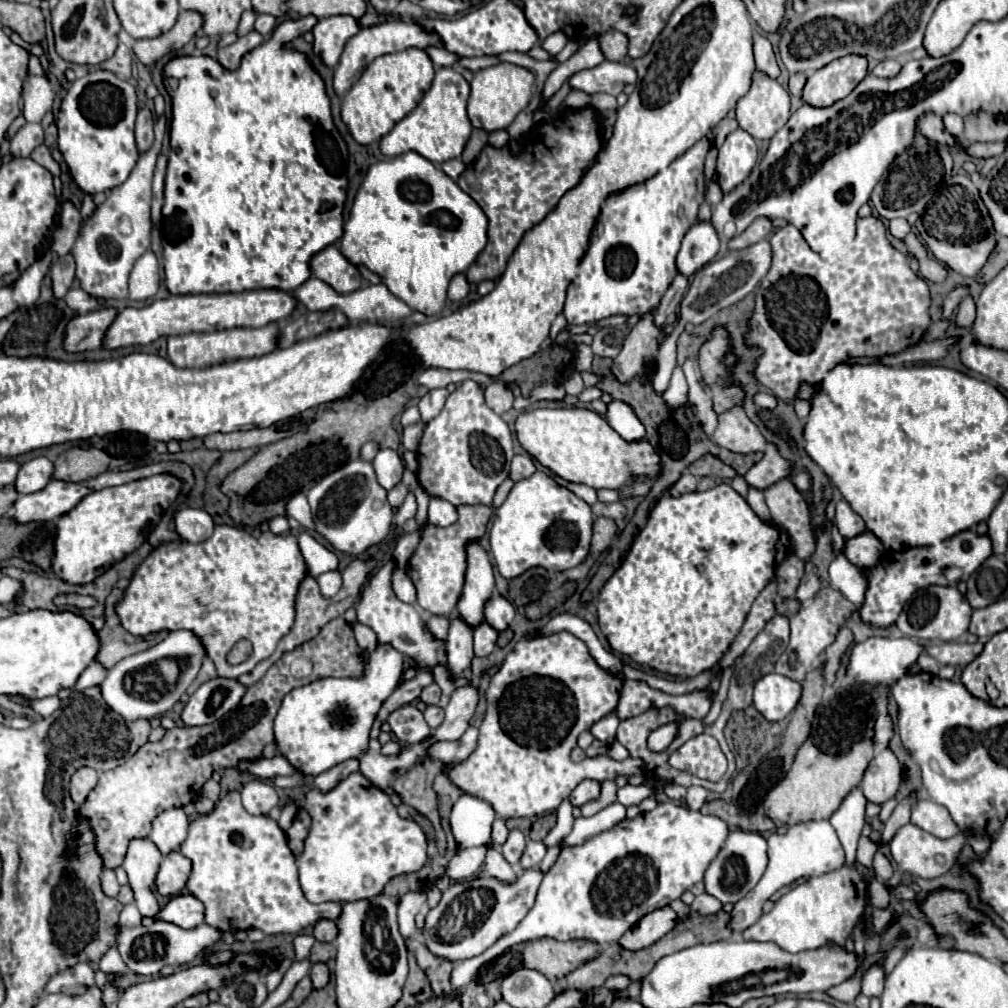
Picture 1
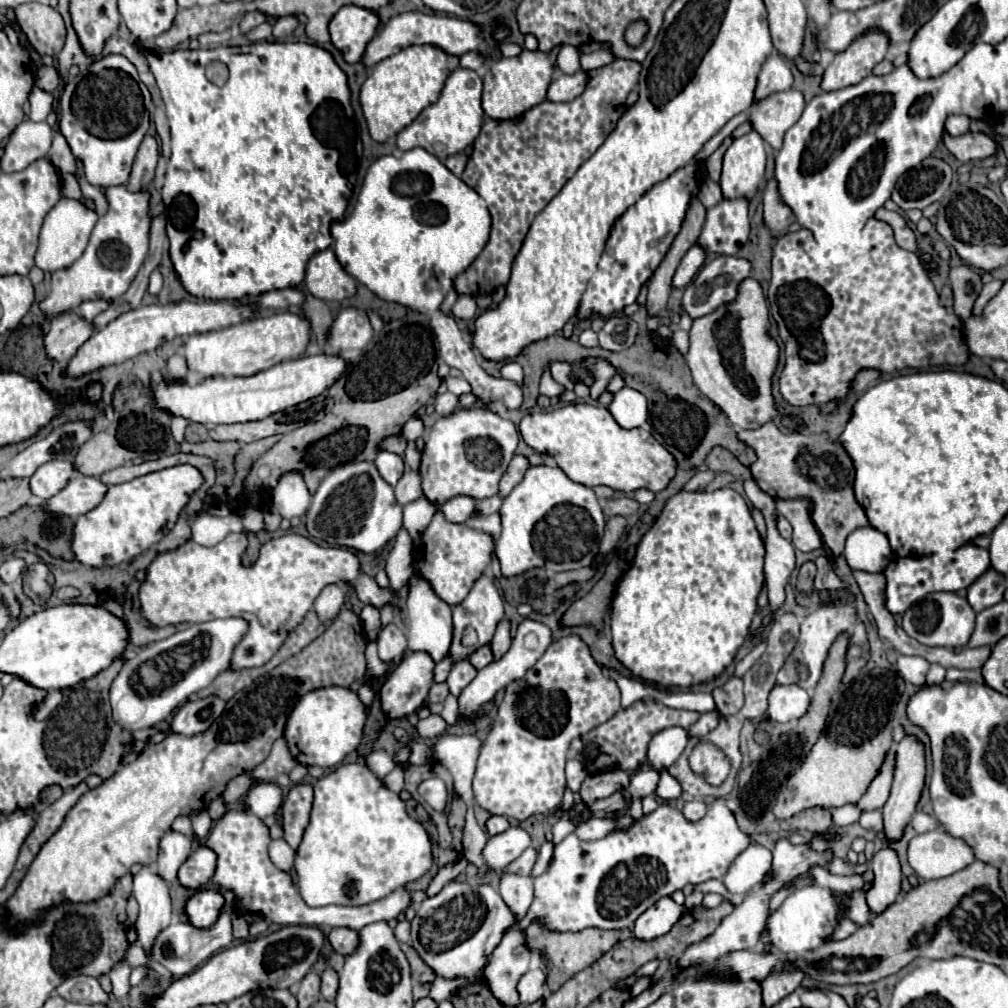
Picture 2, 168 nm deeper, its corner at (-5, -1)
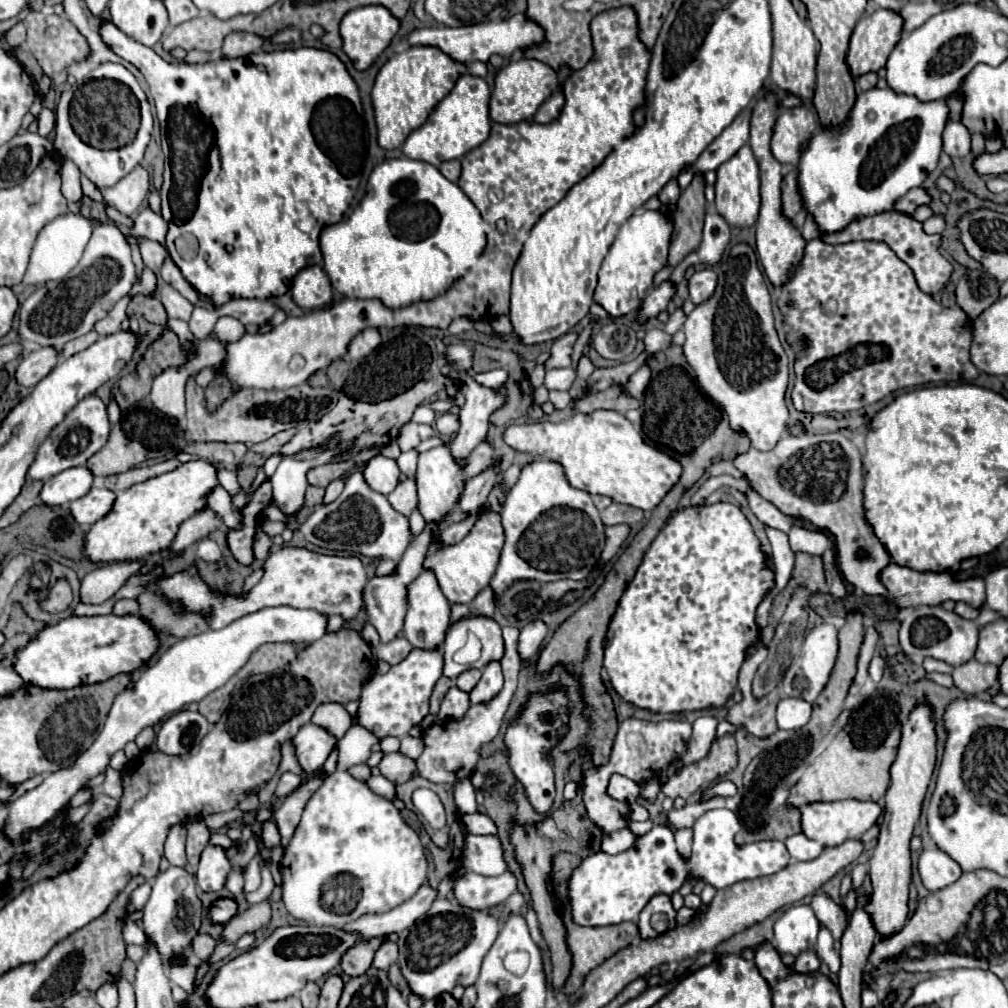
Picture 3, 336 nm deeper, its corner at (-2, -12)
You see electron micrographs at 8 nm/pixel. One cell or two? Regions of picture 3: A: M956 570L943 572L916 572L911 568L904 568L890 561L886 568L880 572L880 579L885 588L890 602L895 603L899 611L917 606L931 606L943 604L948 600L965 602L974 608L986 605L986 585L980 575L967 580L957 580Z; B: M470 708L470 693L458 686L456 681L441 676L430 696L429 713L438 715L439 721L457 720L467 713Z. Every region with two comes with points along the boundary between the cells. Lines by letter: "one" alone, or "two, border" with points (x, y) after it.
A: one
B: two, border (455, 685), (444, 694), (438, 714)

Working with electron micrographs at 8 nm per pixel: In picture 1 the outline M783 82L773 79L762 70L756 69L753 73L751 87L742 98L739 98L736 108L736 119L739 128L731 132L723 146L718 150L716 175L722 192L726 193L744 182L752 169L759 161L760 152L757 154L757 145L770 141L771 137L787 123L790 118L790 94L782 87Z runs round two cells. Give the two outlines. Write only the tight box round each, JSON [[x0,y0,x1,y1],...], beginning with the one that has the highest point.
[[736,70,790,142],[716,128,759,193]]

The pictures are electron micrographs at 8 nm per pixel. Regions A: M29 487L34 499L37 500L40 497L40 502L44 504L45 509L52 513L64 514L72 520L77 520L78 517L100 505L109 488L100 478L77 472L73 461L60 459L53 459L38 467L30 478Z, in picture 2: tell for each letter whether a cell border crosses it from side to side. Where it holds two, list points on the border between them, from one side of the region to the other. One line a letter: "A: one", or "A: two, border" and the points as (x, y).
A: two, border (77, 472), (57, 493), (43, 503)

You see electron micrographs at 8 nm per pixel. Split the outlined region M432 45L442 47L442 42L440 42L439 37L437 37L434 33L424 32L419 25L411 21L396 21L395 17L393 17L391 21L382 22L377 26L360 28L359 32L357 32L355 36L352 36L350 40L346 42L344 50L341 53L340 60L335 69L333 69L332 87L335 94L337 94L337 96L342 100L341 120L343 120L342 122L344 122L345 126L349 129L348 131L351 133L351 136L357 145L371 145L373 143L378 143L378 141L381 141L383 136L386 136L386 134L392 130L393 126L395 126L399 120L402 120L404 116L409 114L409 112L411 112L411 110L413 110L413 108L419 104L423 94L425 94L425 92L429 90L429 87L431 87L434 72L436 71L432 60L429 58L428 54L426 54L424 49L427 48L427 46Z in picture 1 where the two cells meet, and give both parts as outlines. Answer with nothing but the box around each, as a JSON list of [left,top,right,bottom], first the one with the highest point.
[[333,17,442,99],[341,47,436,145]]

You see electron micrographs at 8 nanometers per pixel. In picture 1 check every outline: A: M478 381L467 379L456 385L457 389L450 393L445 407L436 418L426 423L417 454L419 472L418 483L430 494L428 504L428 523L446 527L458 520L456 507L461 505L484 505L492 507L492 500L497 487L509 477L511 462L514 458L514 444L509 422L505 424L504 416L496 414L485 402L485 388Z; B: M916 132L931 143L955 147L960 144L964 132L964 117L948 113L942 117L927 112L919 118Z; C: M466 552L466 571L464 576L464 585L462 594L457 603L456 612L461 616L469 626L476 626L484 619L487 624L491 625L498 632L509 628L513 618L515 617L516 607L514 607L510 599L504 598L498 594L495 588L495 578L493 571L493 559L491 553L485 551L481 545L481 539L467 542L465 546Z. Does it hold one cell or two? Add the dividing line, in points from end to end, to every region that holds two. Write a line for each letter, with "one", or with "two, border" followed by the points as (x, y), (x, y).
A: two, border (431, 496), (442, 497), (455, 507)
B: two, border (942, 117), (943, 126), (959, 140)
C: two, border (495, 590), (483, 606), (484, 618)

